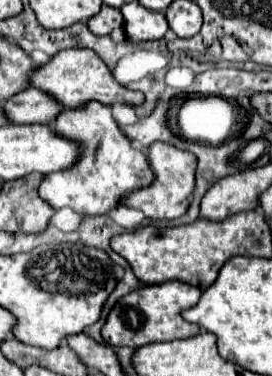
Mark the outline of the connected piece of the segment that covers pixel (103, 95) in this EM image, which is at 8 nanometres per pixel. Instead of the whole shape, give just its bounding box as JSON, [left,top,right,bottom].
[31,49,145,109]

